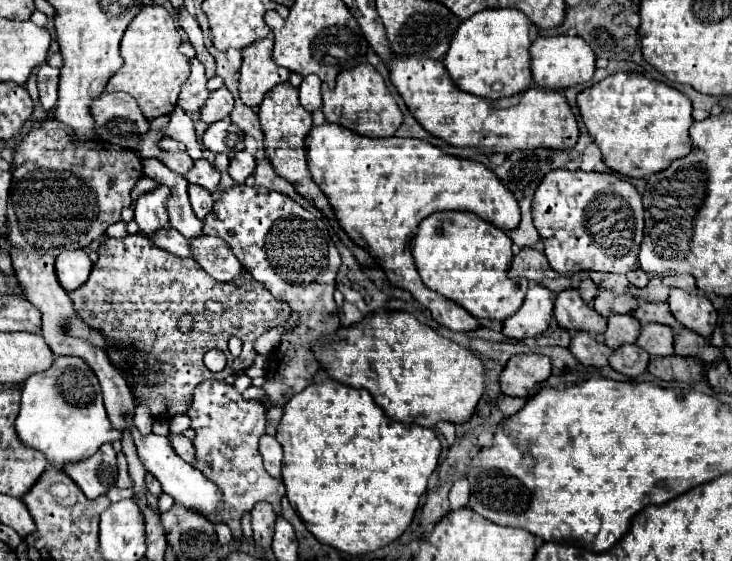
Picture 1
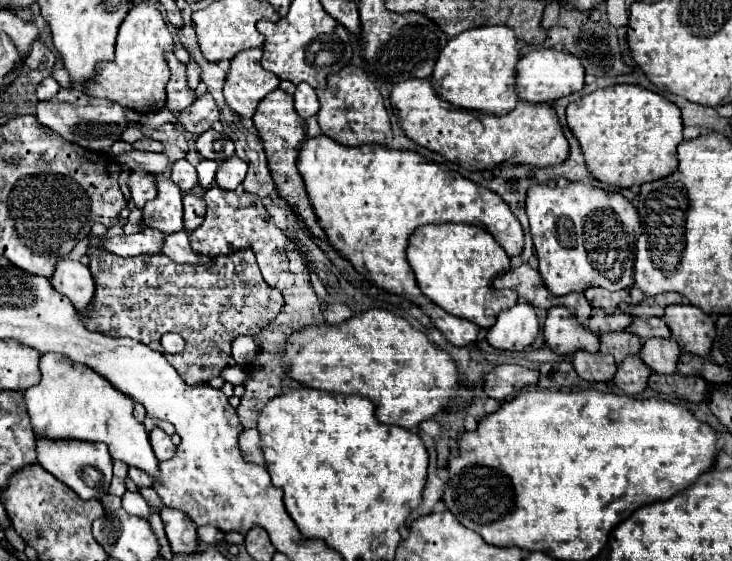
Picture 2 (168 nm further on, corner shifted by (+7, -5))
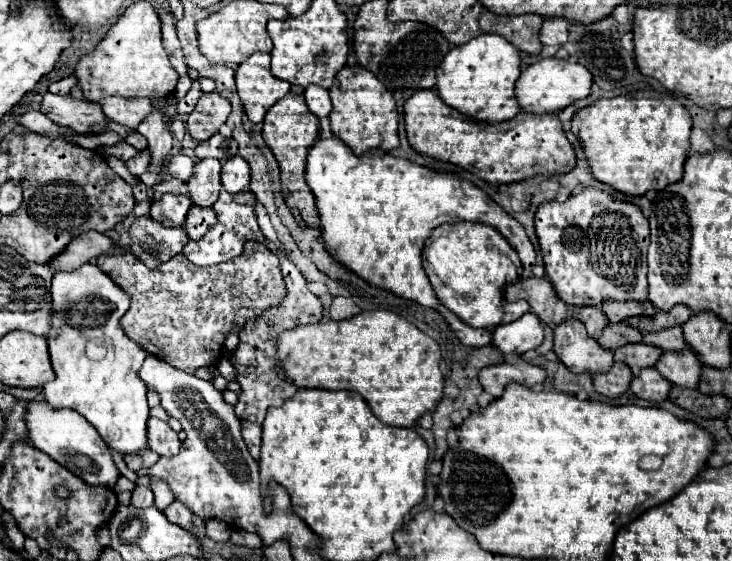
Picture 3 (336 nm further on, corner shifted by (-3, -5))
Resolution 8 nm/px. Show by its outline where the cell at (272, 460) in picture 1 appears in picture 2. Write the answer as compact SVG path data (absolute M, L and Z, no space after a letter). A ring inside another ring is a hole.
M255 428L241 432L241 436L239 436L239 448L241 448L243 456L249 462L265 466L265 458L263 458L263 450L261 450L261 436L259 436L259 432Z

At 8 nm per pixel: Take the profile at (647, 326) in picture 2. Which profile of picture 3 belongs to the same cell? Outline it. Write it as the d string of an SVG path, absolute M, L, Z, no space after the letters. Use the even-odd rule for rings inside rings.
M667 328L667 332L655 332L651 336L645 336L643 342L651 344L651 346L657 346L663 352L679 352L687 346L681 328Z

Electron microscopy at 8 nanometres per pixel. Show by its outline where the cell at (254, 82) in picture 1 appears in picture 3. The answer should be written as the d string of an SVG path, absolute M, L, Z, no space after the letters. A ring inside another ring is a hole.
M255 52L247 62L239 64L235 72L237 92L243 102L243 108L251 122L263 122L265 112L289 94L291 84L285 80L275 80L269 70L269 54Z

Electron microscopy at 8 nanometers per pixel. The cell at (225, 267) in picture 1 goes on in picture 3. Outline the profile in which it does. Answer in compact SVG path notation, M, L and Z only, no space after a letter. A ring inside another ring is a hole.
M149 216L135 218L127 230L131 238L131 254L147 268L157 268L159 264L177 256L189 242L183 228L169 228Z

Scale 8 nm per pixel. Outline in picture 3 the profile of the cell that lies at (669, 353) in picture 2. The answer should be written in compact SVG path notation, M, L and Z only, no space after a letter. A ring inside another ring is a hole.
M685 348L683 352L665 352L655 368L671 384L695 390L703 364L689 348Z

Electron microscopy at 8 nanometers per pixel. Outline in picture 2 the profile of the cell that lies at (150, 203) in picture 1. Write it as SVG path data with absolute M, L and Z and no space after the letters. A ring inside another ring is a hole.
M135 168L135 170L131 172L129 190L131 190L131 196L133 196L133 204L135 204L135 208L139 208L139 210L143 210L143 206L157 196L155 182L153 182L151 174L145 172L143 168Z

